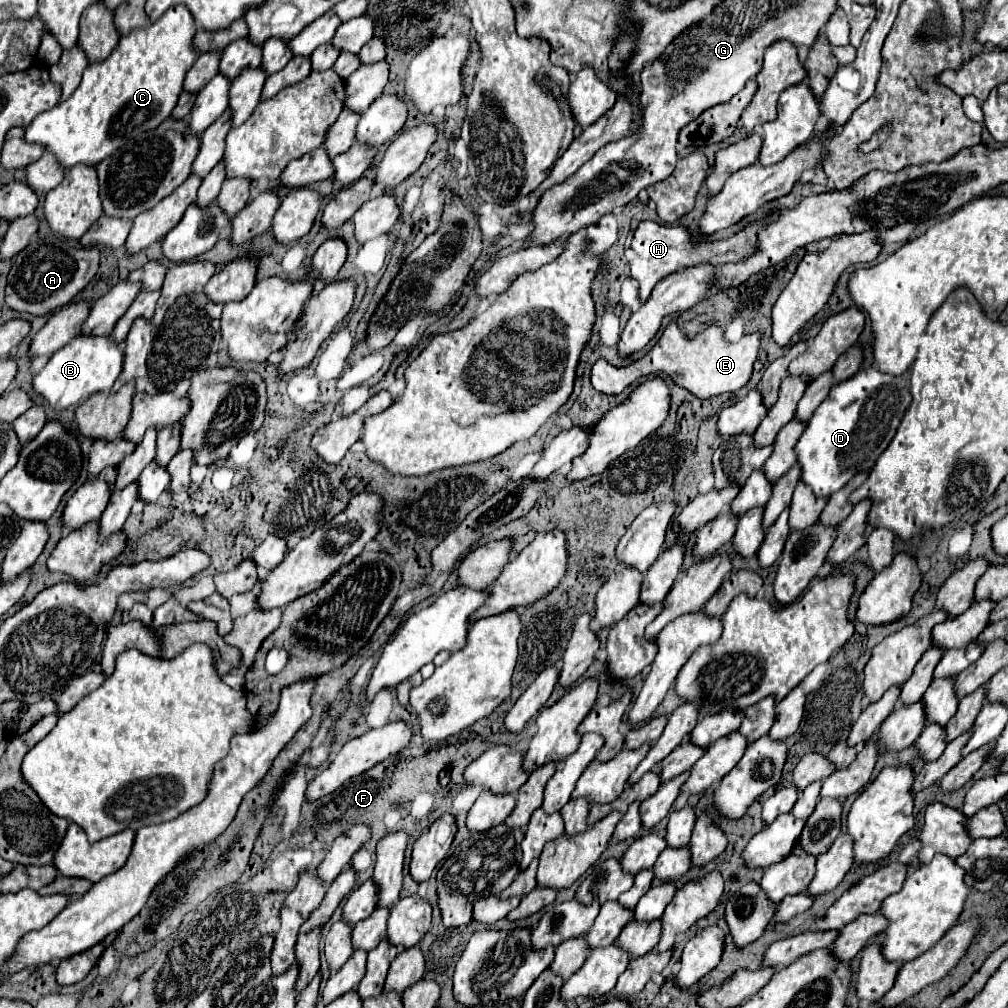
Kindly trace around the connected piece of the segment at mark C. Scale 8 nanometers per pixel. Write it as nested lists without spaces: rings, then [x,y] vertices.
[[[171,7],[153,25],[121,37],[105,61],[85,69],[81,85],[67,101],[37,115],[37,119],[25,127],[25,141],[47,147],[65,171],[75,165],[97,167],[121,145],[159,127],[171,117],[177,97],[183,91],[185,73],[195,63],[191,47],[193,35],[195,23],[189,9]]]

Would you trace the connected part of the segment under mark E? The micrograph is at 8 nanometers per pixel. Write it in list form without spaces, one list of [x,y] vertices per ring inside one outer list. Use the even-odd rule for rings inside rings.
[[[669,323],[665,327],[661,339],[653,345],[653,349],[645,357],[629,363],[627,367],[615,367],[609,361],[605,361],[603,357],[599,357],[591,369],[591,383],[601,393],[617,395],[627,385],[631,385],[635,379],[639,379],[643,375],[667,373],[667,375],[671,375],[671,379],[675,383],[679,383],[681,387],[685,387],[699,399],[707,399],[711,395],[731,393],[731,391],[737,391],[743,385],[747,385],[747,381],[751,379],[751,373],[753,373],[753,363],[759,353],[759,343],[761,343],[761,333],[749,333],[749,335],[743,335],[741,341],[729,343],[729,341],[725,341],[721,327],[717,327],[717,325],[709,325],[707,329],[699,331],[693,339],[689,339],[681,333],[677,323]]]

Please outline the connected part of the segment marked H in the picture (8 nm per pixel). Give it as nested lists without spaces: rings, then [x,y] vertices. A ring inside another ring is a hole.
[[[763,215],[757,221],[751,221],[749,225],[741,227],[737,233],[729,235],[727,239],[717,241],[701,241],[701,237],[695,237],[689,227],[685,225],[661,225],[655,221],[643,221],[639,223],[631,249],[635,251],[635,259],[629,263],[629,273],[633,279],[639,281],[639,297],[641,301],[647,301],[651,295],[655,283],[659,283],[665,275],[689,267],[693,263],[739,263],[751,257],[757,251],[757,235],[761,229],[767,227],[769,215]]]

